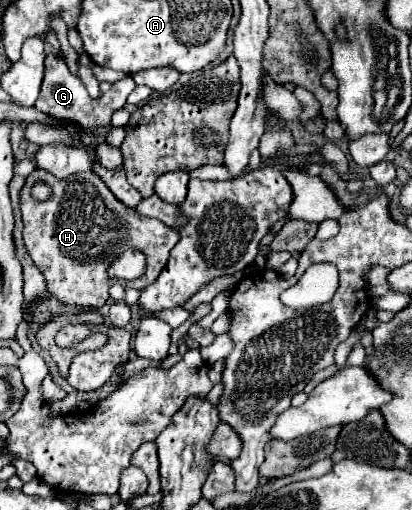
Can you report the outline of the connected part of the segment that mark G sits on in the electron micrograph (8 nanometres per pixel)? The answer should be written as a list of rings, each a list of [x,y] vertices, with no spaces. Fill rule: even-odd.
[[[48,55],[46,57],[46,71],[44,71],[44,81],[42,81],[42,87],[40,87],[40,95],[36,99],[36,109],[56,117],[56,119],[62,119],[62,121],[72,121],[76,123],[78,127],[82,129],[90,129],[90,127],[104,127],[104,125],[110,125],[110,117],[114,111],[122,109],[126,104],[128,95],[132,93],[134,89],[134,81],[130,77],[122,79],[114,83],[112,88],[105,94],[101,94],[98,99],[92,99],[84,85],[80,83],[80,79],[70,73],[68,65],[64,63],[64,59],[60,55]]]

